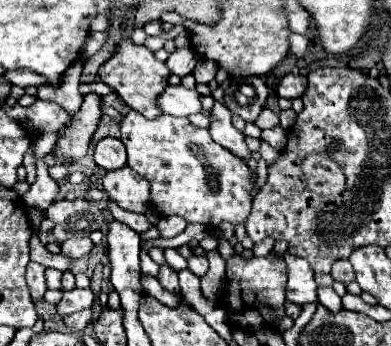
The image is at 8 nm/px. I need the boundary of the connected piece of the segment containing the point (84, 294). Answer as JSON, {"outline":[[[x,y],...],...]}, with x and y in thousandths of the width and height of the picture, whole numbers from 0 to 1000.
{"outline":[[[189,832],[179,844],[164,844],[164,861],[153,867],[153,879],[143,879],[148,908],[174,913],[184,902],[230,890],[246,867],[246,850],[235,844],[235,832]]]}

